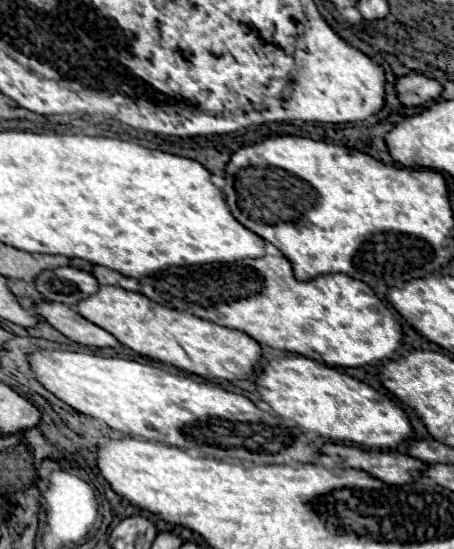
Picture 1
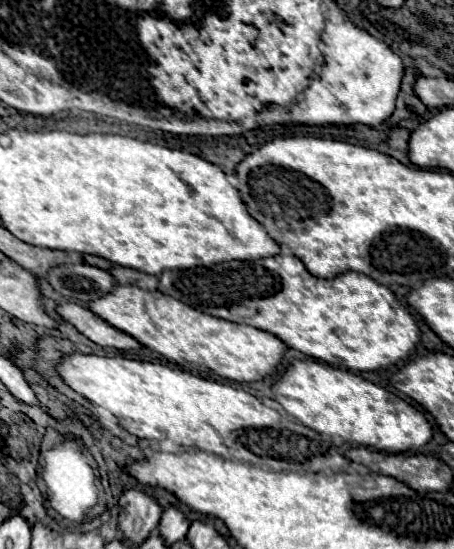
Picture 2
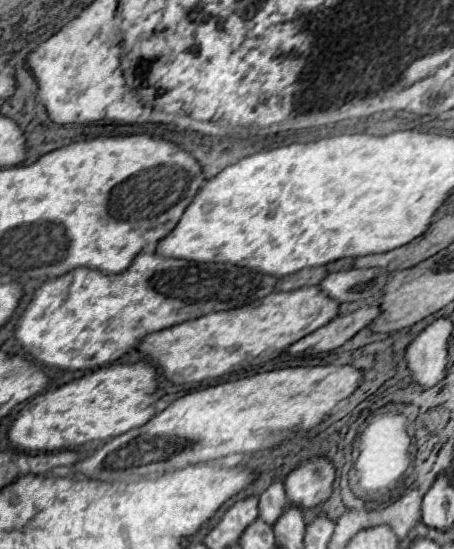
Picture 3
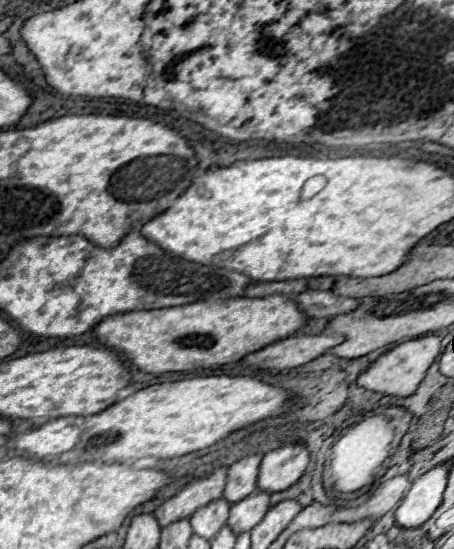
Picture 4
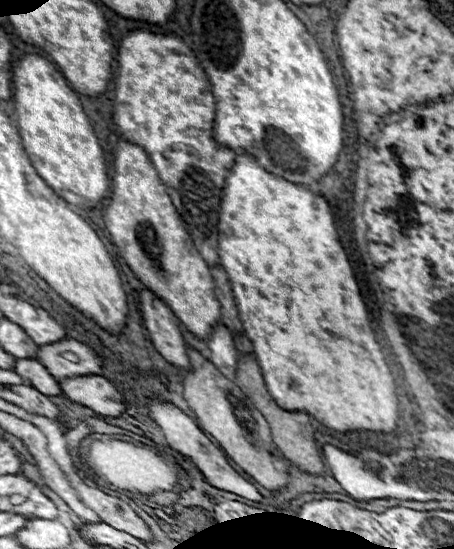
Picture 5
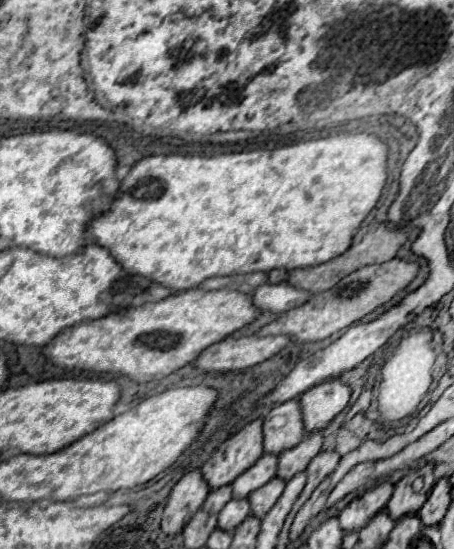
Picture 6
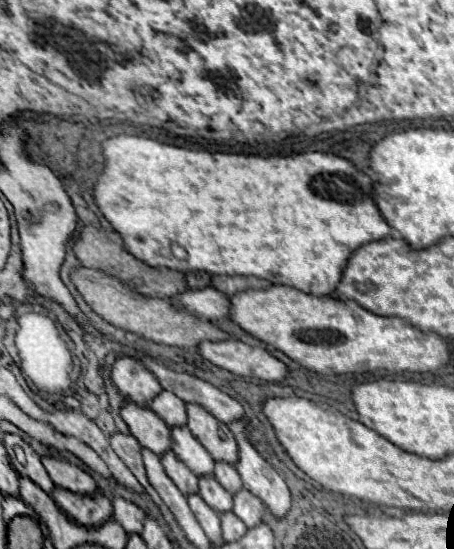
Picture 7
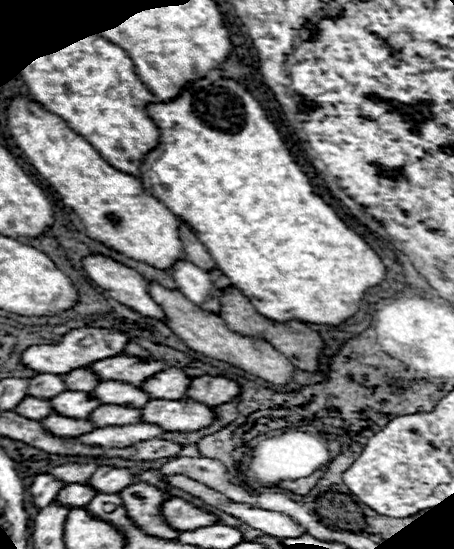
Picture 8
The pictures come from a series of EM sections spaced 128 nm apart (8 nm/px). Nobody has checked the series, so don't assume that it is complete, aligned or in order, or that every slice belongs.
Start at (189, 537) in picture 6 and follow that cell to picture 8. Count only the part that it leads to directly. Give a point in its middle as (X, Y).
(44, 386)

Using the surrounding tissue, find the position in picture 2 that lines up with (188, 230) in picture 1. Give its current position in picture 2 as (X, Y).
(189, 229)

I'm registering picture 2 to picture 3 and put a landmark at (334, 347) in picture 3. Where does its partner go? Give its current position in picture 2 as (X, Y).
(119, 347)

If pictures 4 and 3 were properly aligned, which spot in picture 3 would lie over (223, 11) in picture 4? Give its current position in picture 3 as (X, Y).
(180, 15)

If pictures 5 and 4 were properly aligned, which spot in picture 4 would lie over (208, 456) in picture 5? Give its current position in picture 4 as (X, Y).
(391, 355)

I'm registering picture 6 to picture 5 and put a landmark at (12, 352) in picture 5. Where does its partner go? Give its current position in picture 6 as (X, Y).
(263, 500)

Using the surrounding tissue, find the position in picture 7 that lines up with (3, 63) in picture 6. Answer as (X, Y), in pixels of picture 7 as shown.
(450, 63)

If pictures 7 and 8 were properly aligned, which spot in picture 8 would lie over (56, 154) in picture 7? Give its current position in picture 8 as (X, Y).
(423, 345)

